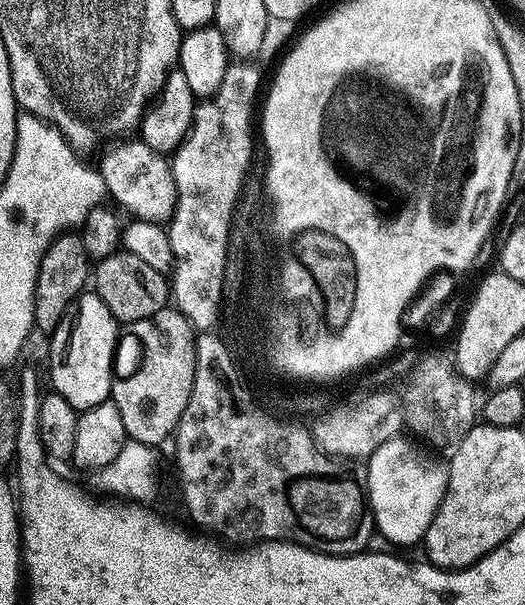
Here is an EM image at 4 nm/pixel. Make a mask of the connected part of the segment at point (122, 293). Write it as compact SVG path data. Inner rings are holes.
M119 249L114 255L108 255L96 264L95 283L96 279L97 296L101 298L103 305L107 305L107 309L111 309L111 313L121 325L141 325L160 316L166 310L165 302L168 304L171 299L170 280L147 265L142 258L124 249Z

